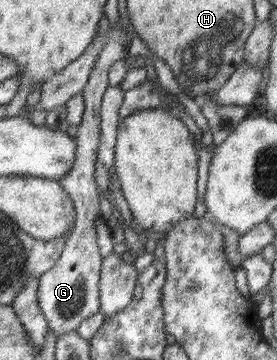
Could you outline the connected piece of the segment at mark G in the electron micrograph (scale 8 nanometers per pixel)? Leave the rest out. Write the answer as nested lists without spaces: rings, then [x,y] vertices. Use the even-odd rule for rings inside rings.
[[[121,20],[111,28],[111,31],[108,31],[108,40],[101,48],[97,61],[91,73],[88,75],[88,82],[82,92],[84,95],[84,114],[82,115],[81,123],[78,125],[78,134],[76,135],[75,164],[73,164],[67,176],[60,178],[58,181],[58,183],[61,184],[61,189],[63,189],[63,191],[67,193],[67,197],[73,201],[76,211],[76,218],[74,219],[75,229],[73,229],[71,237],[65,242],[63,251],[59,259],[55,262],[55,265],[38,277],[39,285],[37,292],[39,308],[48,321],[49,329],[55,333],[57,338],[70,331],[76,332],[79,324],[84,319],[91,317],[91,315],[101,310],[99,282],[103,257],[100,253],[97,237],[95,237],[95,220],[98,218],[98,215],[100,215],[97,182],[95,182],[95,166],[97,166],[97,160],[102,165],[107,166],[107,168],[115,165],[115,144],[120,119],[118,111],[122,105],[125,92],[121,90],[120,85],[116,85],[115,87],[109,85],[108,71],[113,63],[128,57],[127,49],[129,49],[129,43],[131,43],[131,37],[133,36],[134,35],[126,34]]]

